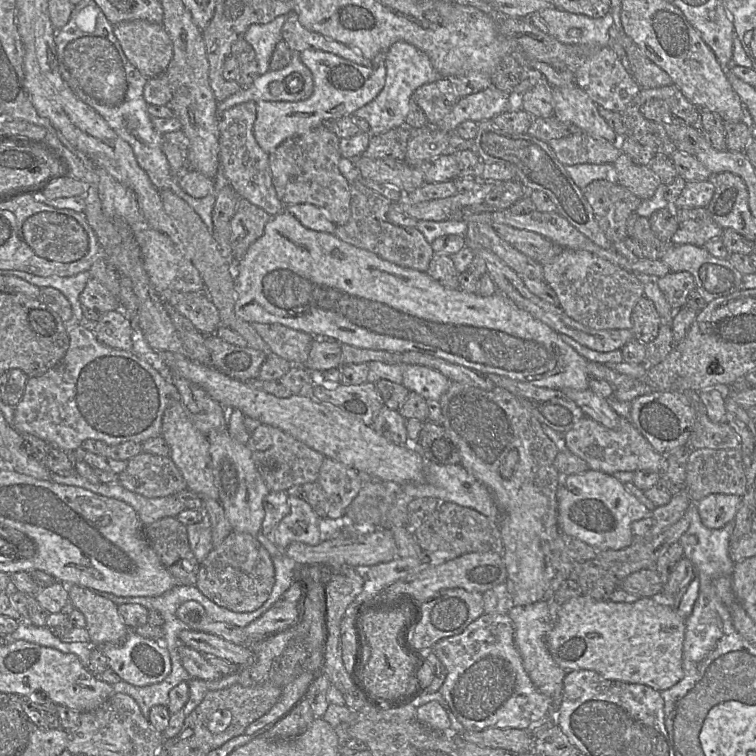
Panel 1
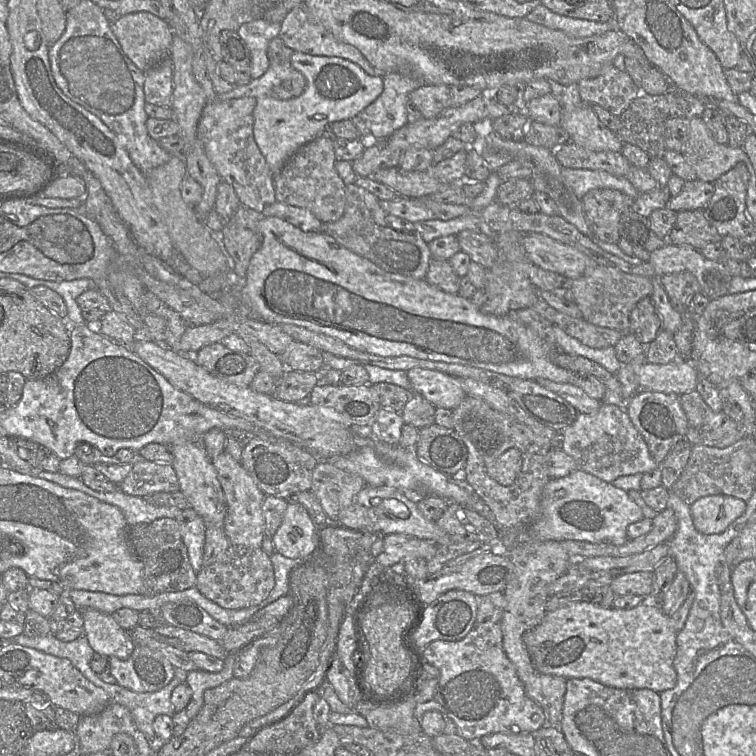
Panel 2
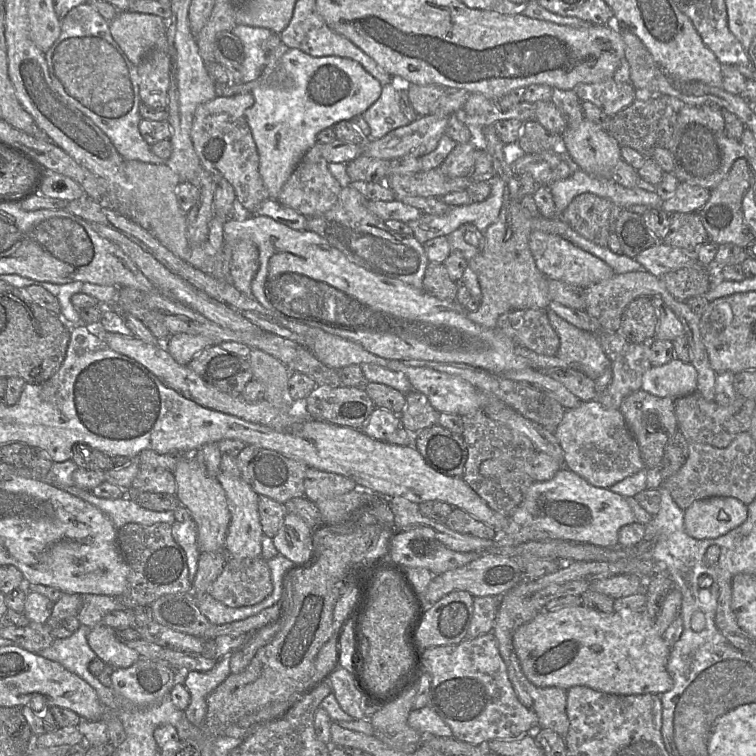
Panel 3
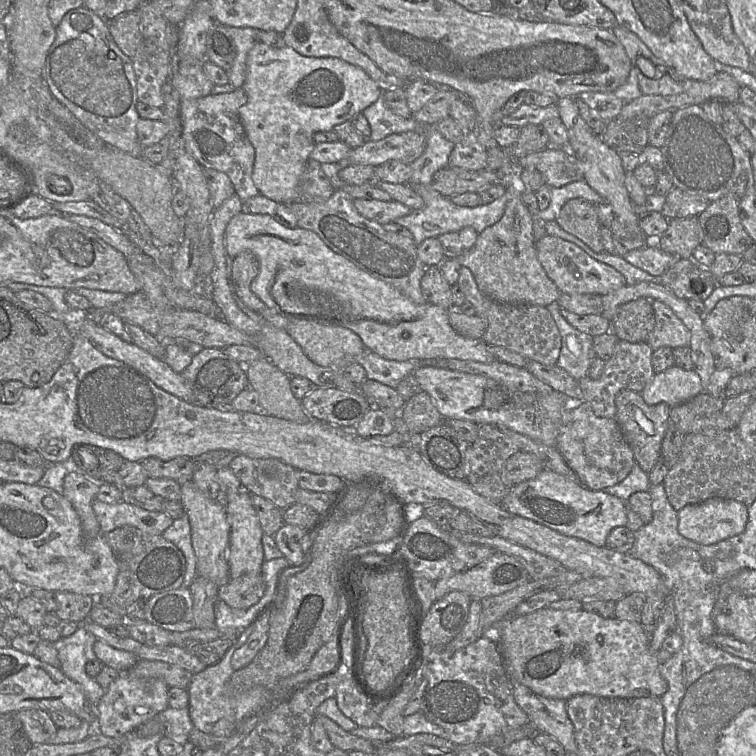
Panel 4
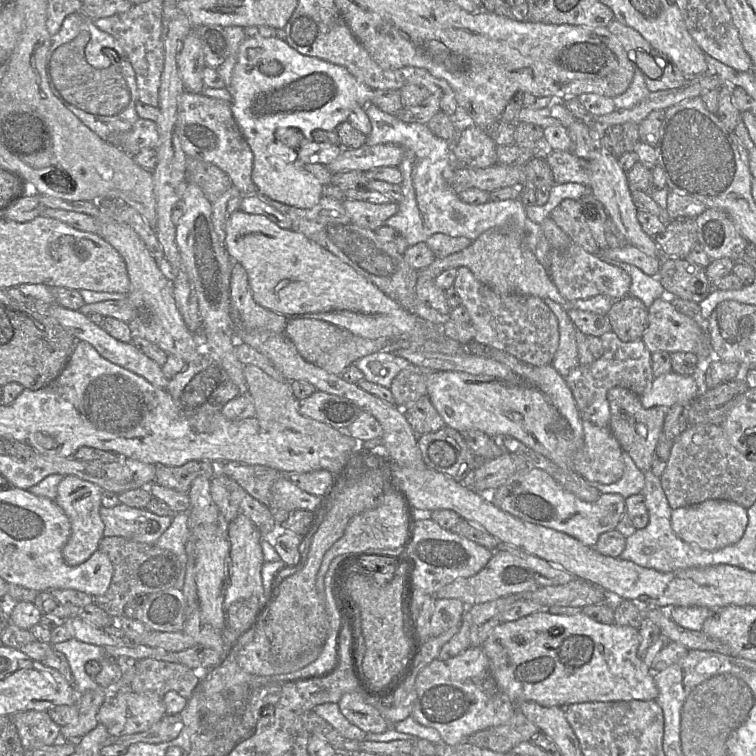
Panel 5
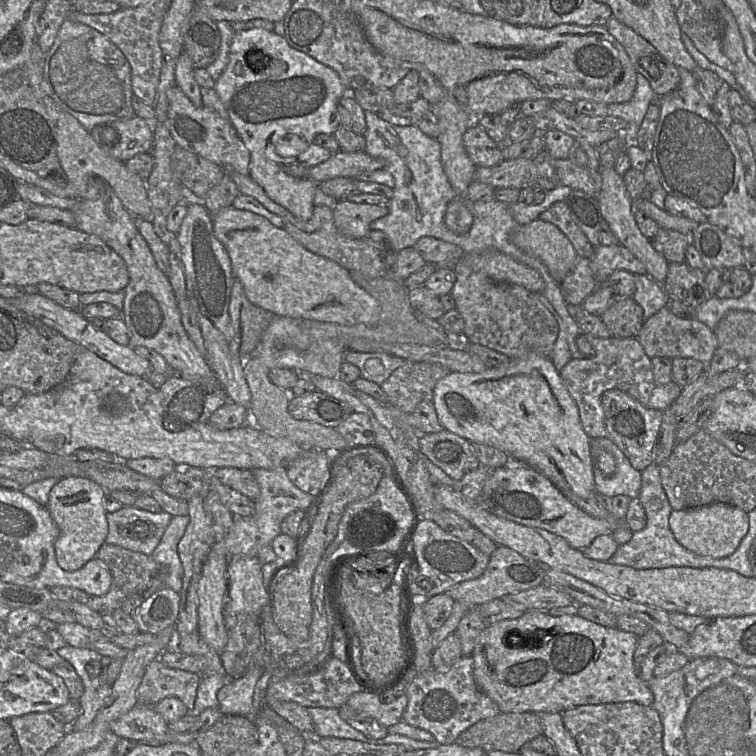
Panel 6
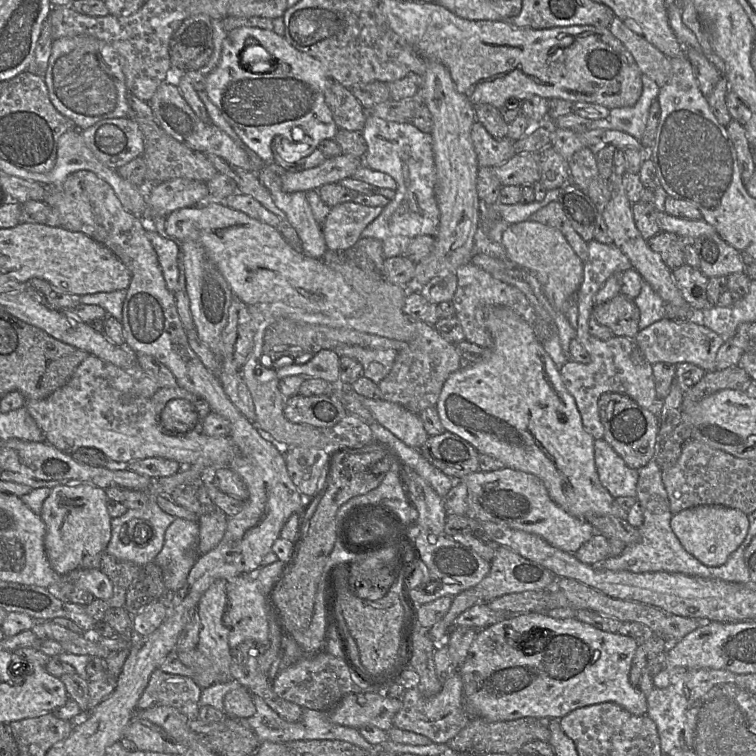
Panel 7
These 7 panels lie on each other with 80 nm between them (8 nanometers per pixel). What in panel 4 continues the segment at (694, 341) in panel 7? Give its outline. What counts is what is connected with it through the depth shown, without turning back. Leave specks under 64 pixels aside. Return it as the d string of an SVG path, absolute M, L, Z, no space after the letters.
M652 300L652 307L655 314L655 327L646 341L652 350L665 346L672 349L690 346L691 333L675 313L660 300Z

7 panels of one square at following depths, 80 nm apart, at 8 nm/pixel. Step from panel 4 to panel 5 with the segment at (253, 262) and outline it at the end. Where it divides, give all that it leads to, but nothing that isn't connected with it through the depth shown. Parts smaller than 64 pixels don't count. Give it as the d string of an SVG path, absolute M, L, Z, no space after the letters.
M234 262L231 273L231 310L233 317L245 330L283 333L287 318L258 305L253 299L244 267Z

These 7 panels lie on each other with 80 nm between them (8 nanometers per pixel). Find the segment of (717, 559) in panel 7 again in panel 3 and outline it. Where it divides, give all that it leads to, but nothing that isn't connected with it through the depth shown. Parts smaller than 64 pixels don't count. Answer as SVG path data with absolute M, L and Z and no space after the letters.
M711 497L693 502L684 510L684 530L697 540L715 539L742 525L748 516L747 505L733 497Z

